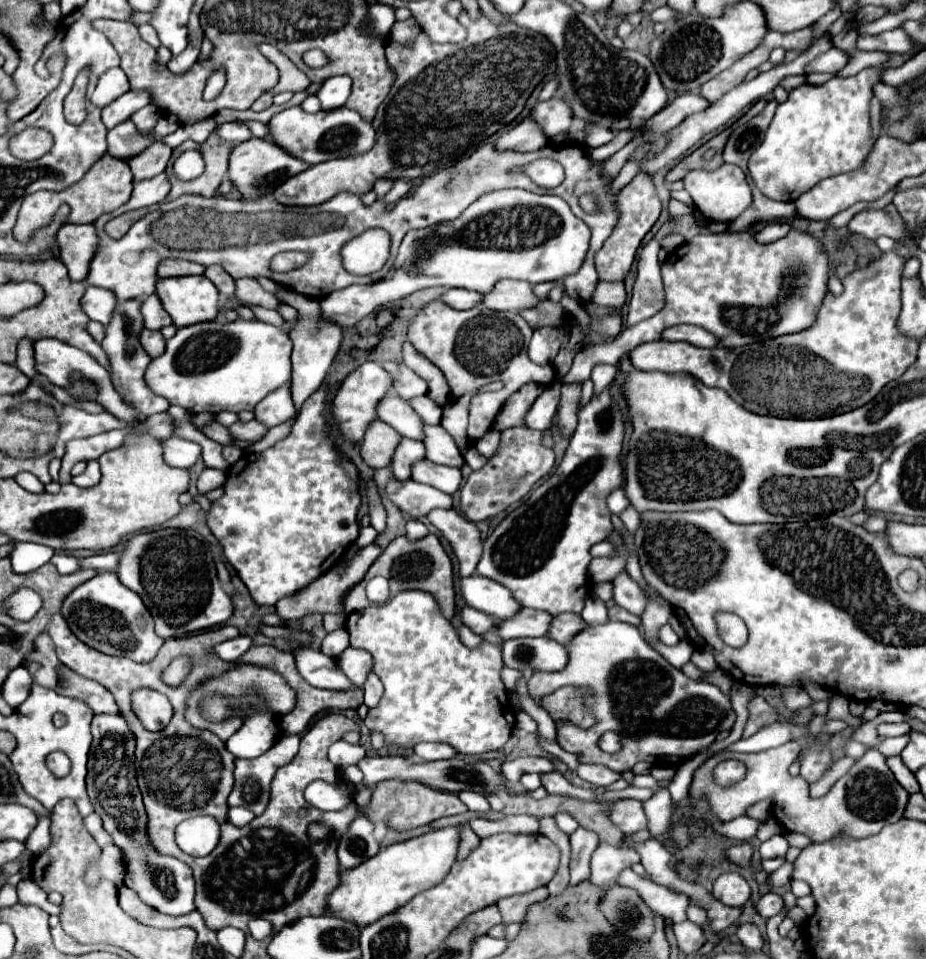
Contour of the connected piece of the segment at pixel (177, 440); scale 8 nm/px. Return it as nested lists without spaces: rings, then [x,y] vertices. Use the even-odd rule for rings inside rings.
[[[170,437],[162,441],[162,445],[164,445],[164,459],[172,467],[188,469],[198,461],[202,453],[200,445],[182,437]]]

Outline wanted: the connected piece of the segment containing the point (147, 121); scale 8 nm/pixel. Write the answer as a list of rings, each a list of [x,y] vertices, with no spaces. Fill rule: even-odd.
[[[146,105],[146,107],[142,107],[140,111],[136,111],[130,119],[132,119],[132,123],[138,127],[140,133],[152,135],[152,129],[156,127],[156,123],[158,123],[158,119],[160,119],[160,113],[162,113],[162,111],[160,111],[156,105]]]

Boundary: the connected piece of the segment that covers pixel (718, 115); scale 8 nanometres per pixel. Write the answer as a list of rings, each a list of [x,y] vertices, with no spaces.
[[[822,37],[818,43],[814,43],[806,53],[802,53],[796,61],[792,61],[792,63],[788,63],[788,65],[778,65],[778,67],[774,67],[774,69],[770,69],[770,71],[766,71],[766,73],[760,73],[758,77],[754,77],[754,79],[750,79],[750,81],[744,81],[742,85],[738,85],[738,87],[734,87],[730,93],[726,93],[722,99],[718,99],[716,103],[712,103],[706,111],[702,111],[702,113],[696,113],[696,115],[690,115],[686,121],[682,121],[682,125],[678,125],[676,129],[672,129],[670,133],[668,133],[668,137],[670,137],[670,143],[668,143],[668,147],[666,147],[666,151],[662,151],[660,155],[656,155],[656,157],[650,157],[650,159],[646,159],[644,163],[642,163],[642,169],[646,171],[646,173],[654,173],[654,171],[658,171],[660,167],[664,167],[664,165],[668,165],[672,159],[676,159],[676,157],[680,157],[682,153],[686,153],[692,145],[696,145],[706,133],[710,133],[710,131],[714,131],[714,129],[718,129],[718,127],[722,127],[724,123],[728,123],[732,117],[736,117],[746,105],[750,105],[750,103],[754,103],[754,101],[758,101],[758,99],[762,99],[762,97],[766,97],[768,93],[772,93],[774,91],[774,87],[784,79],[784,77],[788,77],[788,75],[804,75],[804,67],[808,65],[808,61],[812,61],[816,55],[820,55],[820,53],[826,53],[828,49],[830,49],[832,45],[830,45],[830,39],[828,37]]]

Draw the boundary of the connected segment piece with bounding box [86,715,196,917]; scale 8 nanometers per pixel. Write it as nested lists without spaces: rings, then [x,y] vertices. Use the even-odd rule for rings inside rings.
[[[96,715],[92,721],[92,749],[88,759],[88,795],[94,811],[102,817],[104,829],[114,837],[114,845],[126,851],[126,879],[124,883],[134,889],[140,899],[160,913],[178,917],[192,913],[194,907],[194,877],[192,869],[174,859],[160,855],[152,849],[146,837],[146,811],[136,785],[134,749],[136,739],[122,715]]]

